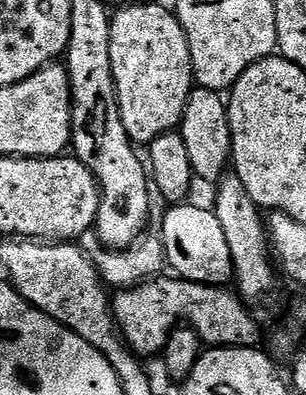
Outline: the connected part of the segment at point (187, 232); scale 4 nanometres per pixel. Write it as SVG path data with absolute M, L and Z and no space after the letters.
M170 205L161 222L159 237L165 244L168 269L186 282L198 282L218 288L228 287L234 281L235 275L231 248L227 244L227 236L223 236L223 224L219 224L212 209L204 210L201 206L189 205Z

